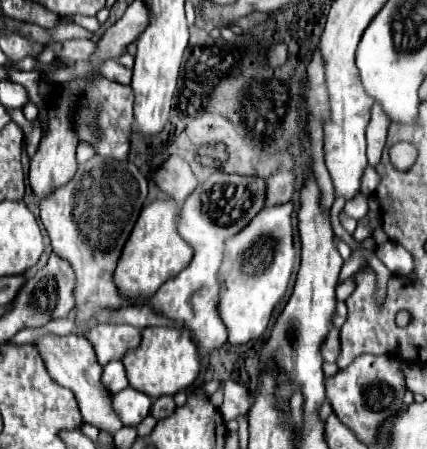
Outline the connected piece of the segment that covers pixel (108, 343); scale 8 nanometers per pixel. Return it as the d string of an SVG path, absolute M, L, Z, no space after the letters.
M97 324L87 338L95 348L99 364L105 366L111 360L121 360L127 350L137 348L141 330L131 324Z

